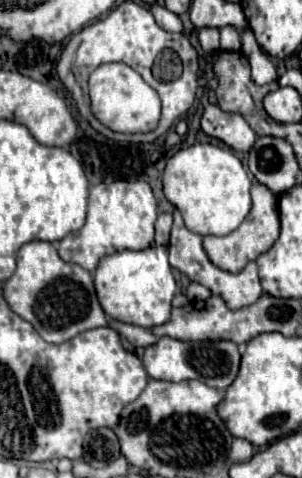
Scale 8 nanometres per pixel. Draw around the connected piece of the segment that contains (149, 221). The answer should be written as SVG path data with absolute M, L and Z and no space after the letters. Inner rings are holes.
M102 182L90 190L86 224L78 232L72 232L60 240L58 256L68 264L80 264L84 270L94 272L98 262L114 252L150 248L154 244L156 218L156 200L152 188L146 182Z

